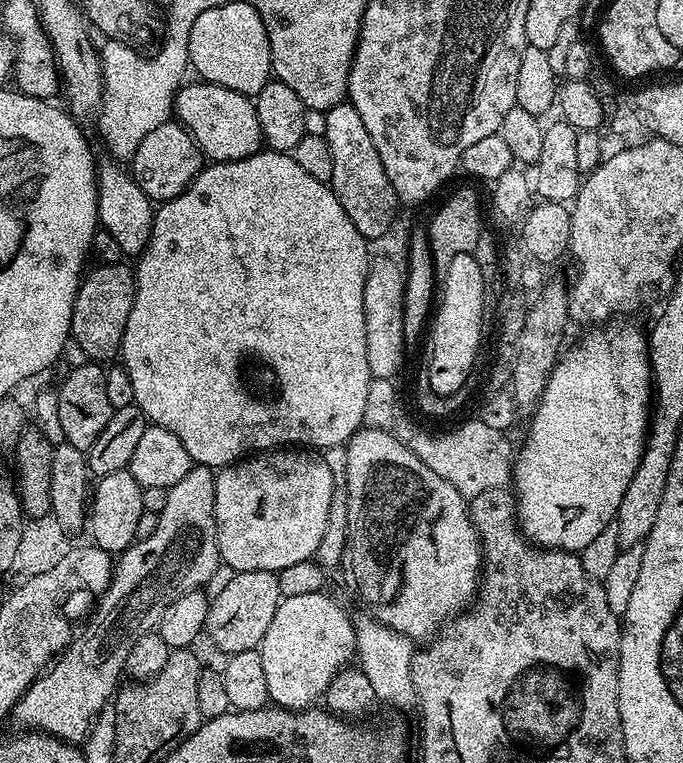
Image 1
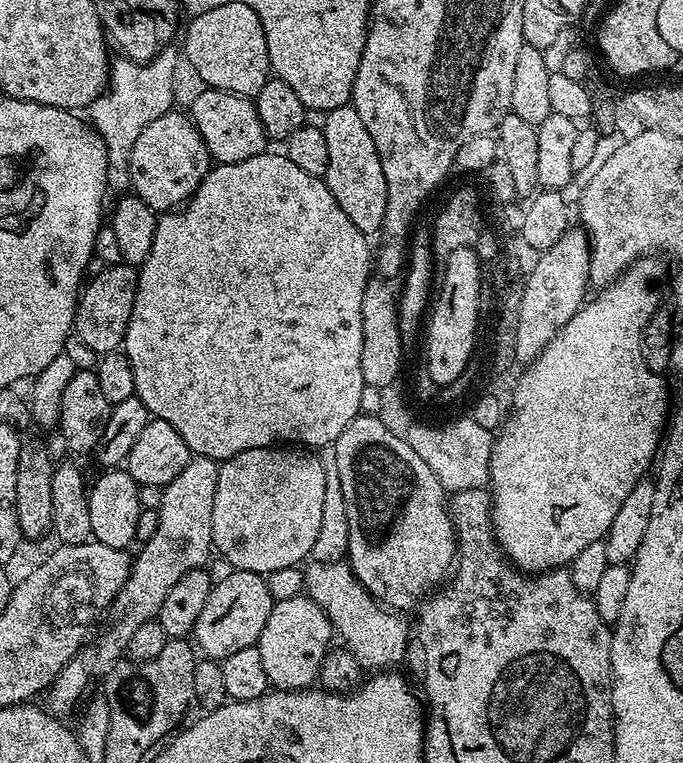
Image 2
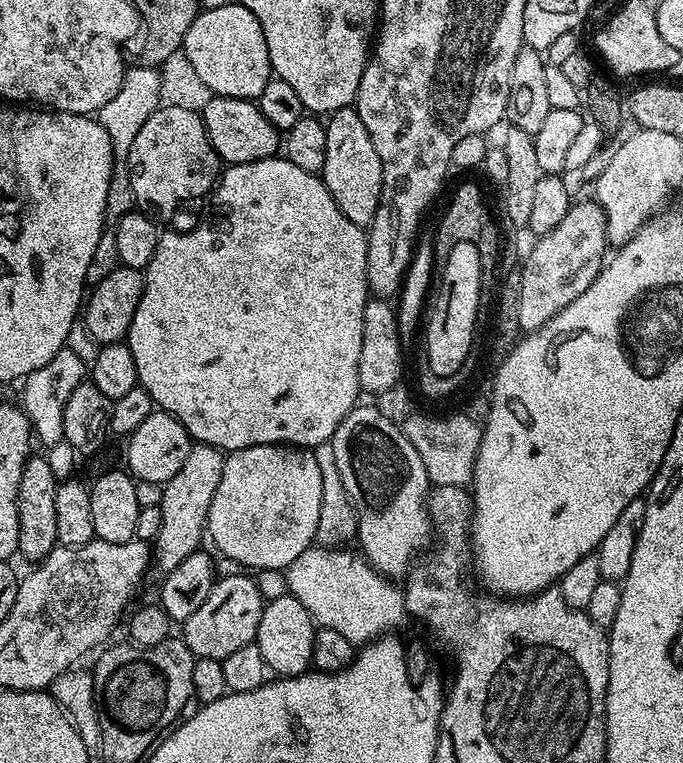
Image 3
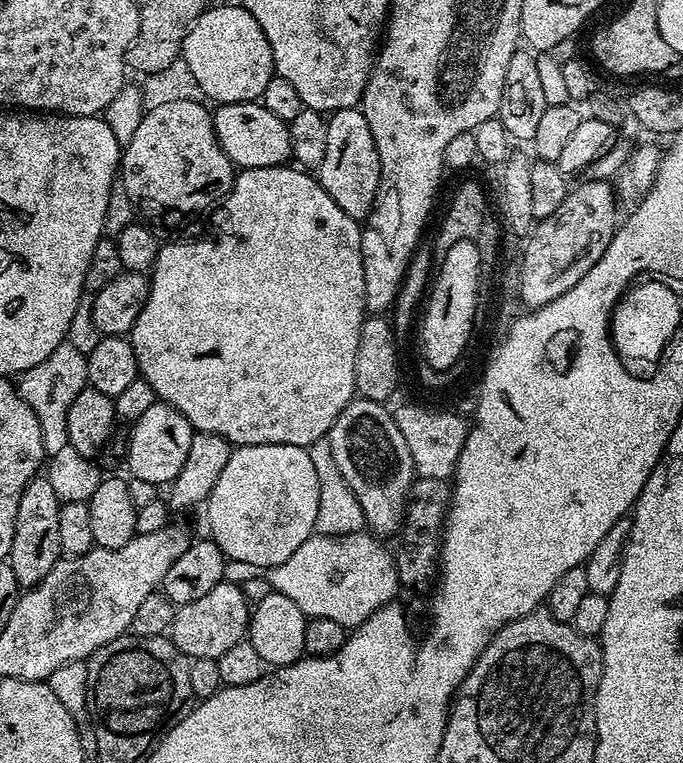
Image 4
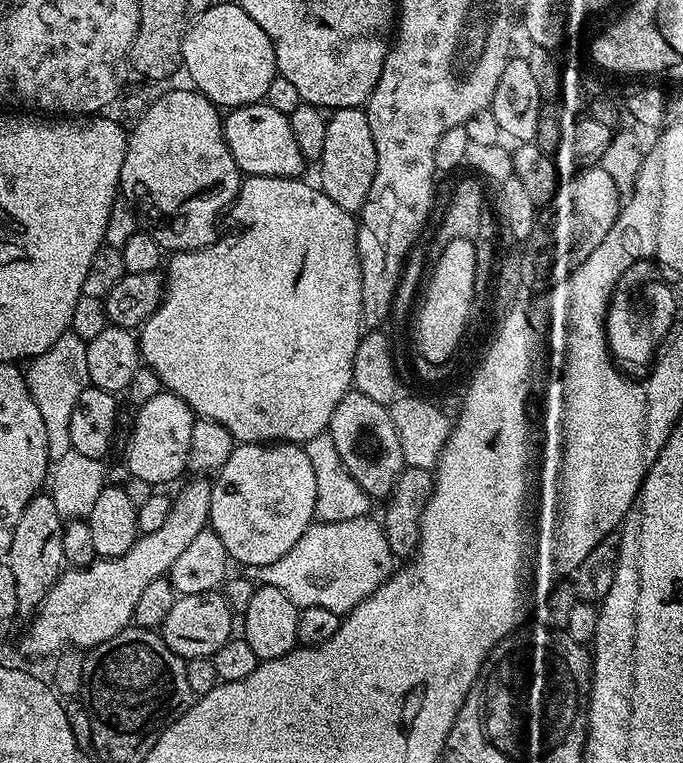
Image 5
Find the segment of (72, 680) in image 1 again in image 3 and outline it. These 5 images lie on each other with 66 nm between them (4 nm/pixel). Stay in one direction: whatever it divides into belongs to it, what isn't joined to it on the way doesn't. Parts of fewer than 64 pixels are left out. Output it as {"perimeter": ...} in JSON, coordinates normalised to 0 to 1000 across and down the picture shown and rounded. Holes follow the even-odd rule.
{"perimeter":[[[283,581],[278,595],[272,595],[272,606],[266,606],[266,616],[255,621],[240,636],[237,658],[237,689],[225,709],[225,739],[245,752],[261,742],[261,737],[278,731],[294,717],[293,706],[300,706],[305,689],[307,658],[313,658],[313,642],[319,642],[319,630],[325,628],[325,611],[329,594],[306,582]]]}

